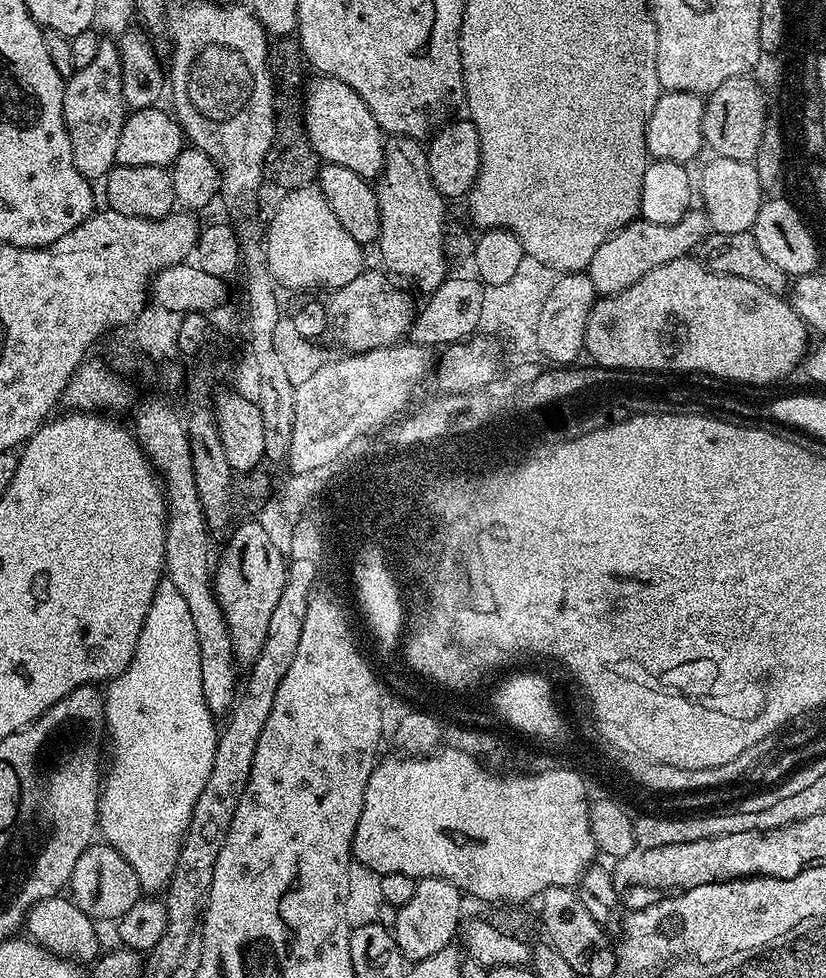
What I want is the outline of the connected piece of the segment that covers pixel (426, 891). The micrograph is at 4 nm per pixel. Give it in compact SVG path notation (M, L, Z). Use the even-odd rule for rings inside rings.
M426 878L416 881L414 898L410 898L406 906L396 910L398 922L391 928L398 942L398 950L404 955L405 961L415 962L430 958L438 954L438 950L449 947L455 941L452 940L455 936L457 939L462 928L460 911L464 908L463 899L465 897L460 889L445 880Z

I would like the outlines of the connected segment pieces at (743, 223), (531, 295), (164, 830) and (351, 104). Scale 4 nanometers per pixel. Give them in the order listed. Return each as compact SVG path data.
M713 155L711 159L712 161L701 170L700 180L698 176L698 196L699 199L700 196L704 199L702 211L708 217L711 231L722 234L749 231L754 218L758 218L762 203L762 189L755 163L717 155Z
M524 256L511 279L498 287L488 288L482 302L480 325L485 329L498 330L506 336L506 340L517 359L526 362L537 361L540 347L537 342L538 317L542 312L547 295L554 288L557 273L545 263Z
M167 578L161 580L154 598L150 602L150 610L146 614L146 622L142 622L142 634L138 634L138 646L134 650L134 658L130 658L130 666L115 680L107 685L104 697L104 723L107 735L112 740L112 773L107 773L102 784L100 802L98 805L98 832L106 843L118 852L134 868L134 873L140 879L140 887L145 893L156 894L167 889L169 880L175 872L181 844L184 835L190 826L191 815L202 788L206 786L214 766L215 748L218 737L218 728L212 725L213 713L208 711L204 695L202 694L202 662L198 662L198 638L194 634L194 622L190 619L190 610L186 606L182 594Z
M317 75L315 79L307 81L308 93L302 103L304 129L310 138L310 146L314 146L323 163L346 166L363 180L375 181L384 165L385 133L380 131L378 122L374 122L366 102L362 102L362 98L358 98L346 82L322 75Z

